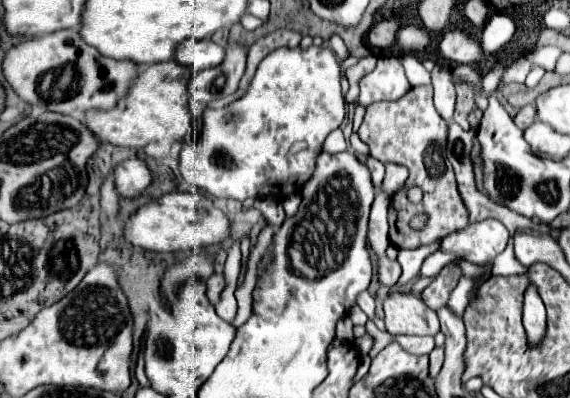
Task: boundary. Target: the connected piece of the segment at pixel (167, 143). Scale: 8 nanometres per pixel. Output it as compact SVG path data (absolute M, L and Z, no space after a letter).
M172 61L154 63L144 67L136 83L130 87L128 97L120 99L116 109L112 111L88 111L84 123L94 131L100 141L108 141L120 147L136 147L142 149L150 141L156 141L164 147L172 147L174 143L186 145L186 139L194 139L200 129L196 129L200 111L190 111L190 79L194 73L190 67Z

